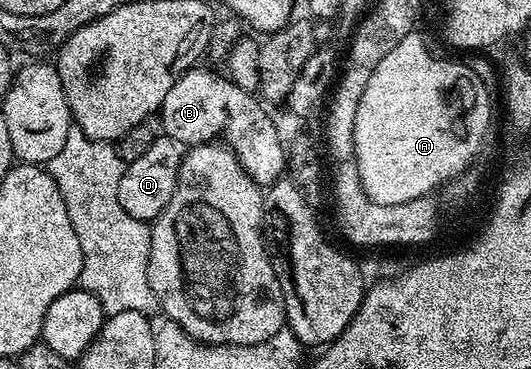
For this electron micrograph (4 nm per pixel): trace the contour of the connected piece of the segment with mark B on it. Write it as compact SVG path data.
M201 65L184 71L175 85L171 85L167 97L163 97L159 112L162 132L182 145L204 145L222 139L239 165L258 185L276 183L287 171L286 144L283 141L281 144L281 135L272 117L264 111L262 100L221 75L204 71Z

